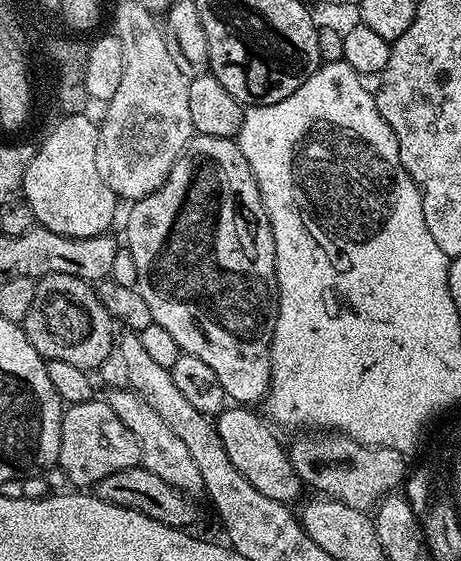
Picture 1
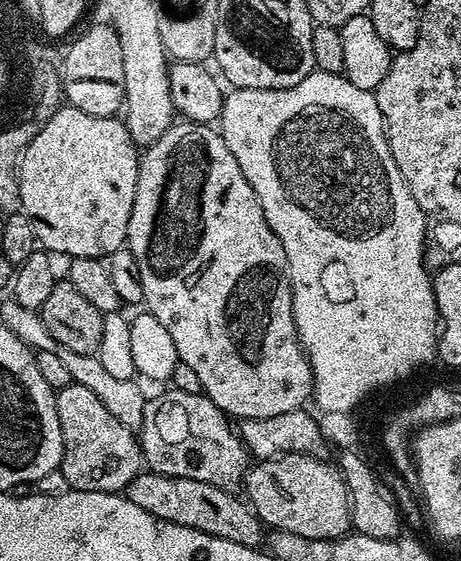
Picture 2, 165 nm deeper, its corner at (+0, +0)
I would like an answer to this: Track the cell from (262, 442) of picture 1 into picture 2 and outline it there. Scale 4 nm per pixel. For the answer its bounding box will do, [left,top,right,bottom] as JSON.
[138,387,250,493]

